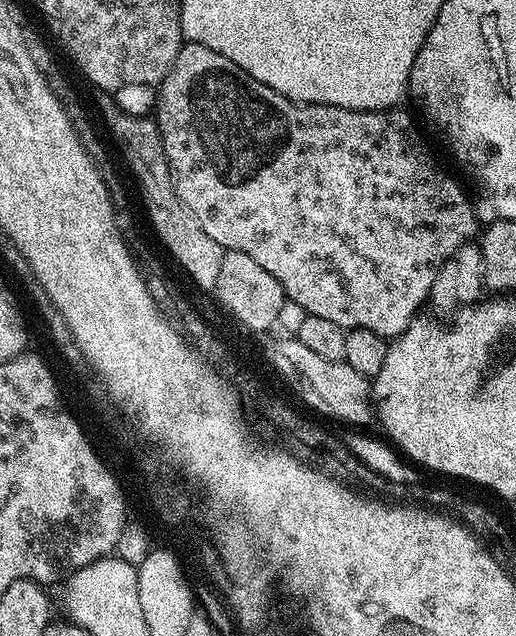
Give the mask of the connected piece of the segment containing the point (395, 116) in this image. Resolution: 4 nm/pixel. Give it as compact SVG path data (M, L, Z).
M193 41L181 44L178 55L158 86L154 120L161 135L162 147L172 174L173 187L177 196L215 243L227 251L242 251L254 259L282 283L282 291L289 302L292 301L309 317L330 319L345 331L365 329L385 339L399 338L406 331L412 317L421 312L420 304L429 300L434 279L441 276L444 261L448 261L472 236L477 236L476 206L473 198L464 194L464 189L436 162L434 154L428 150L422 134L416 130L410 114L404 107L394 109L343 109L333 105L319 105L305 101L292 101L278 95L266 83L258 83L246 71L242 71L226 55L210 51L202 43Z

